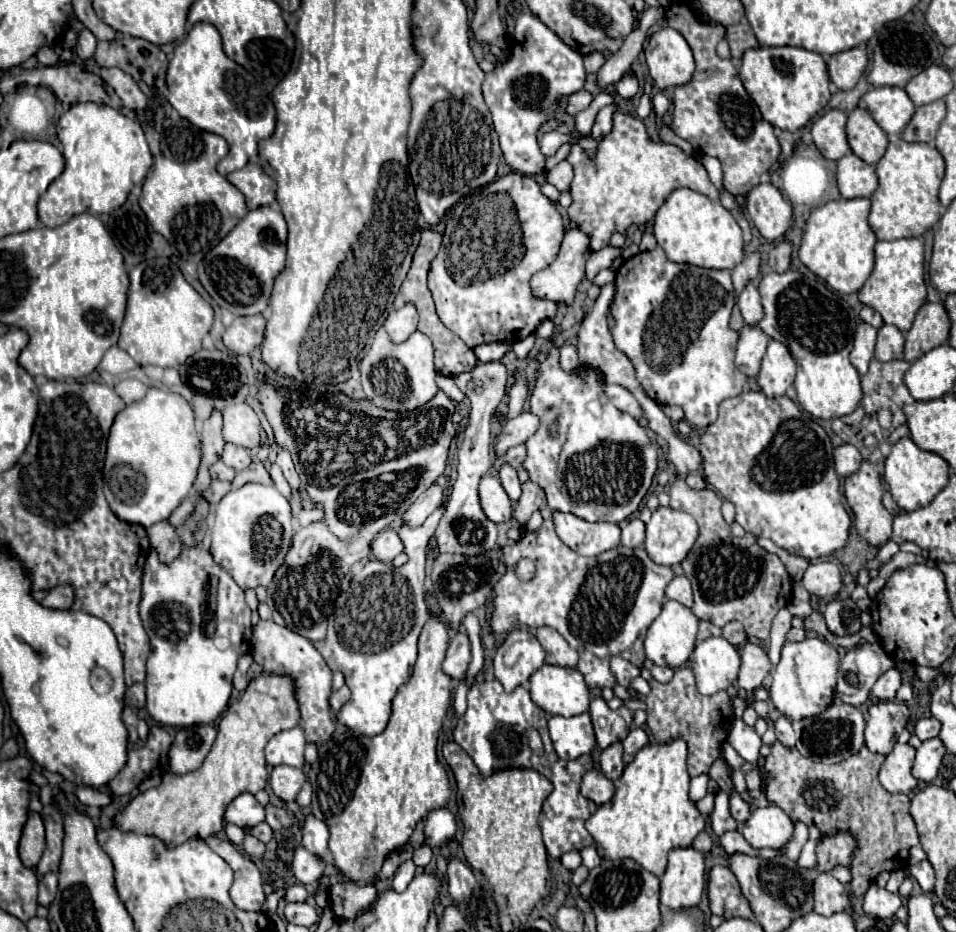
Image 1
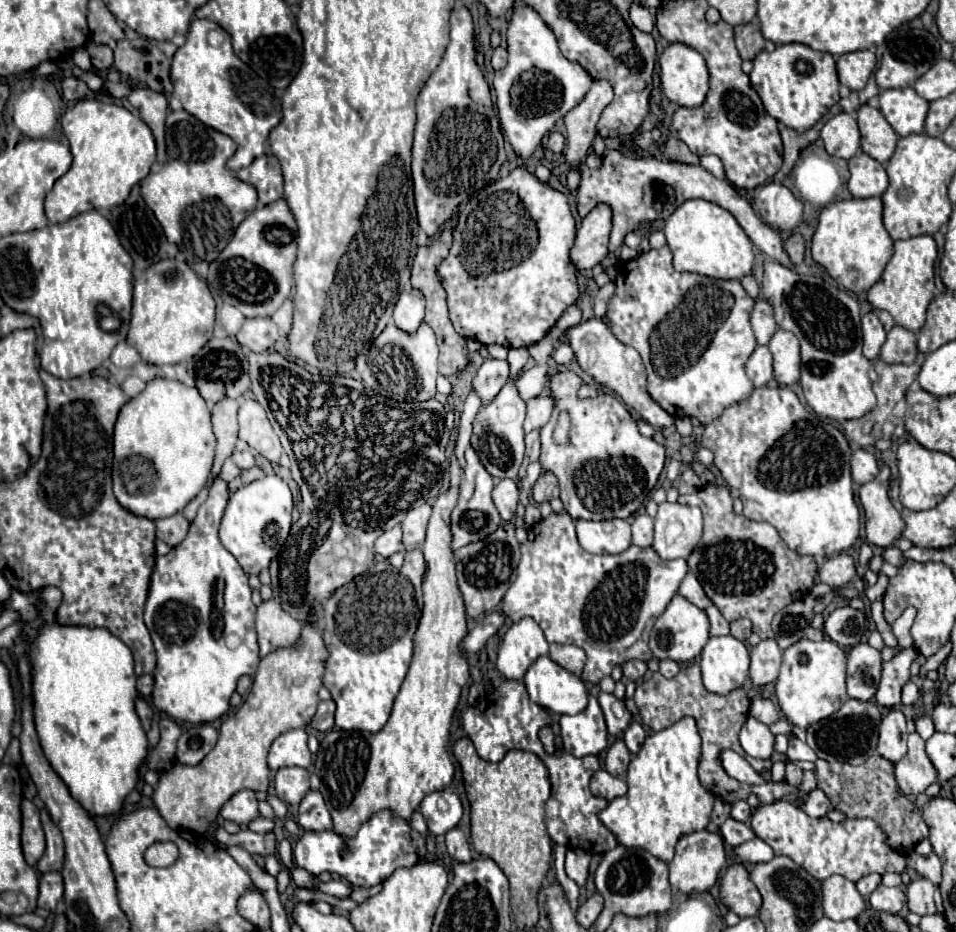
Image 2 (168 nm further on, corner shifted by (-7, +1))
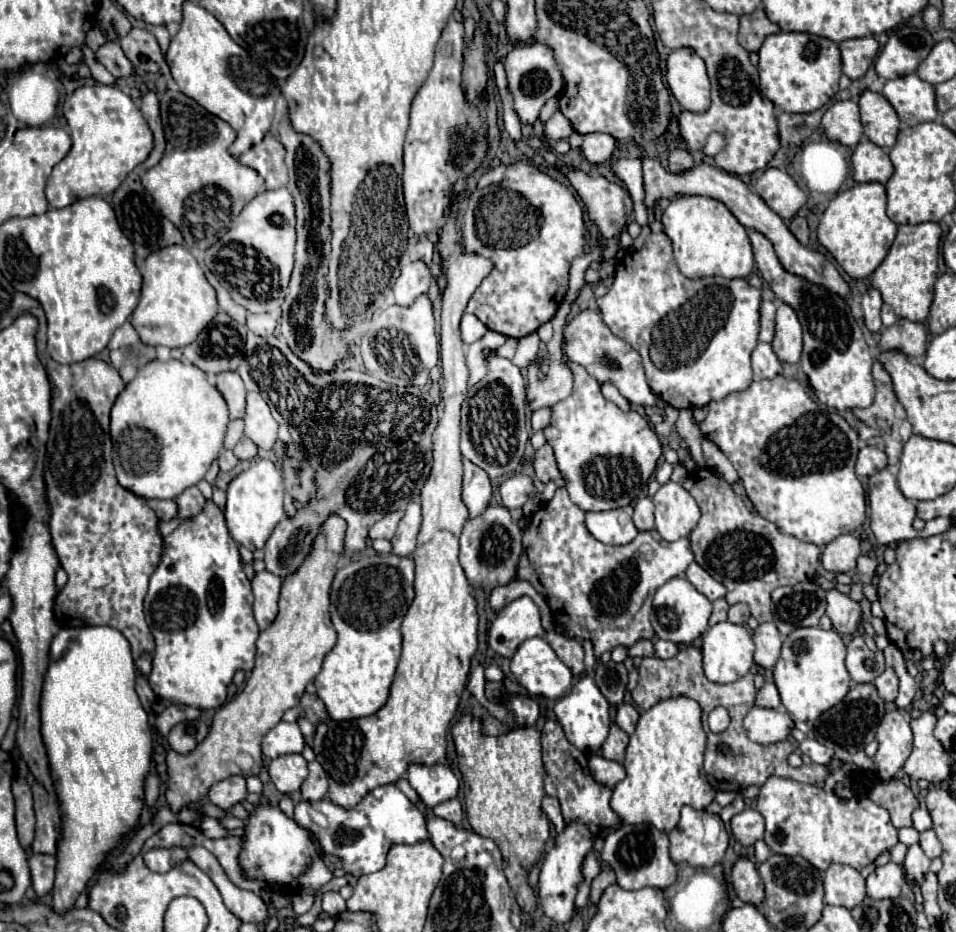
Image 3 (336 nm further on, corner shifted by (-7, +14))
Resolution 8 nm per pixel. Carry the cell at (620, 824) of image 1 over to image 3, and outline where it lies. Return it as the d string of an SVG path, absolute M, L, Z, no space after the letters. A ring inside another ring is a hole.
M669 698L643 712L627 746L623 762L627 776L613 788L611 796L611 810L621 822L647 822L661 832L671 832L685 804L695 810L705 810L715 800L715 790L703 774L705 740L701 708L691 698Z

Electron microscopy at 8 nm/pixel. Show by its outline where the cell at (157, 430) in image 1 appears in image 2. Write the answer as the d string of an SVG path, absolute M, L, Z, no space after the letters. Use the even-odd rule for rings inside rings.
M155 377L133 399L129 399L117 417L113 432L113 493L117 501L131 513L161 519L171 517L205 487L213 457L215 457L215 433L211 427L211 411L205 399L195 387L187 387L181 381Z

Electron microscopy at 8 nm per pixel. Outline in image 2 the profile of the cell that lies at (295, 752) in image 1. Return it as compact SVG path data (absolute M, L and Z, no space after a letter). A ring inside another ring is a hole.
M291 729L279 735L269 749L269 769L281 767L303 767L311 765L311 753L307 749L305 729Z

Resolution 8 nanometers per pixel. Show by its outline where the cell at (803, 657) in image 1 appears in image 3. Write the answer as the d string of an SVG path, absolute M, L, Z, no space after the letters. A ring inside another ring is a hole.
M797 628L793 630L781 650L781 658L775 664L775 686L781 694L781 702L789 714L797 720L815 720L819 714L839 704L851 688L851 678L845 668L845 644L835 630L823 628Z

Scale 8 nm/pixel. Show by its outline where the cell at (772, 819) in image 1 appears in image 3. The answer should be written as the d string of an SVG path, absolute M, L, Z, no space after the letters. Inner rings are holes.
M771 776L761 786L757 810L765 818L765 842L771 852L803 856L817 870L827 870L831 864L847 864L863 870L899 842L889 812L867 796L853 796L849 802L841 802L835 794L827 794L819 786L779 776Z

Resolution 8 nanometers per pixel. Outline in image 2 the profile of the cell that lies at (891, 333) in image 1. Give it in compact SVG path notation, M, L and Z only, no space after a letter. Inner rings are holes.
M893 327L887 333L887 341L881 347L879 357L889 365L895 365L895 363L913 365L917 359L917 335L903 327Z

